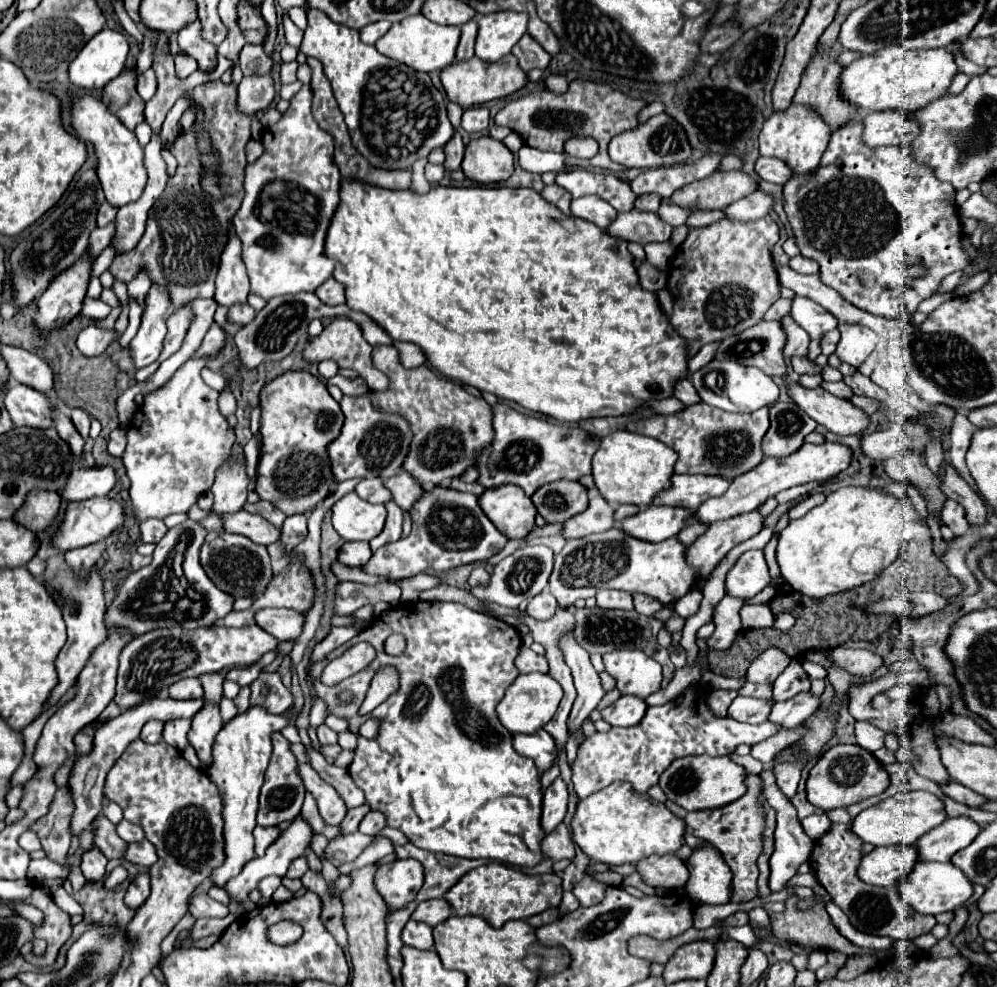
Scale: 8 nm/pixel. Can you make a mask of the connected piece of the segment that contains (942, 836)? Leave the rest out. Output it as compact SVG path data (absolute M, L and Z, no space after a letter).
M970 817L946 819L942 825L938 825L938 829L932 829L916 841L920 861L946 863L956 851L968 847L978 833L980 827L976 821L970 821Z

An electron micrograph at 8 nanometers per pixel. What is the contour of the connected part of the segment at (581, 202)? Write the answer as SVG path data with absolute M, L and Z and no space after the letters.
M600 197L574 199L570 209L572 209L572 215L598 225L600 229L606 229L606 225L610 225L610 221L614 221L614 217L618 215L616 209L610 207L606 201L602 201Z

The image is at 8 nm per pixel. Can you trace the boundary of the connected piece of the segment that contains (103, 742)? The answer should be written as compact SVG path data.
M154 697L134 709L124 711L122 715L118 715L112 721L102 723L96 729L96 737L94 737L94 747L90 753L76 757L72 771L70 771L70 779L68 779L68 789L70 789L70 797L74 801L74 813L70 817L70 831L72 835L82 833L82 829L88 829L94 821L94 817L102 811L104 805L104 779L108 775L108 771L112 769L112 765L116 763L116 759L126 751L126 747L138 739L140 729L144 723L152 721L152 719L160 719L160 721L170 721L170 719L180 719L180 717L194 717L202 707L202 699L190 699L190 701L176 701L170 697Z

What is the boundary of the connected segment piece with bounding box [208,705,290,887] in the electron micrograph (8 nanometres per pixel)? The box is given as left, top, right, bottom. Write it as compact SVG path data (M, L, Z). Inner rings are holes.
M254 705L244 713L238 713L232 721L228 721L216 737L212 753L214 763L208 769L208 777L212 783L216 783L222 795L224 839L226 839L226 861L210 875L218 887L222 887L228 879L236 877L242 871L242 867L254 857L252 829L256 827L258 795L272 755L272 733L282 731L288 723L290 721L284 715L272 715L266 711L266 707Z

